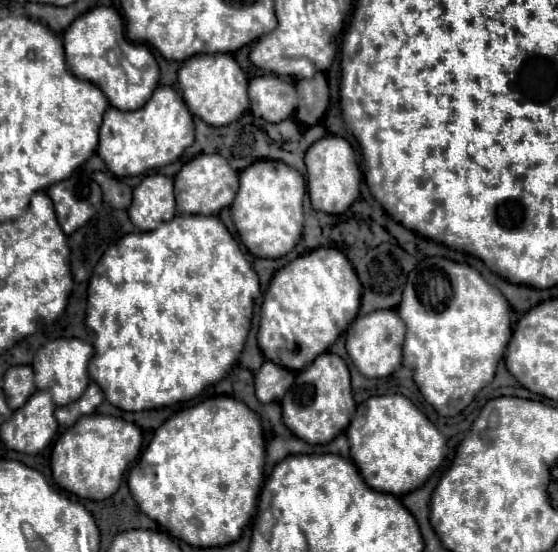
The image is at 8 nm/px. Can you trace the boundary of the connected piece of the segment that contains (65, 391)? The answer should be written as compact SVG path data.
M58 337L48 341L44 347L38 349L32 361L34 369L34 383L40 391L48 391L54 397L56 405L68 405L76 401L84 389L88 387L88 361L94 353L94 347L76 337Z

